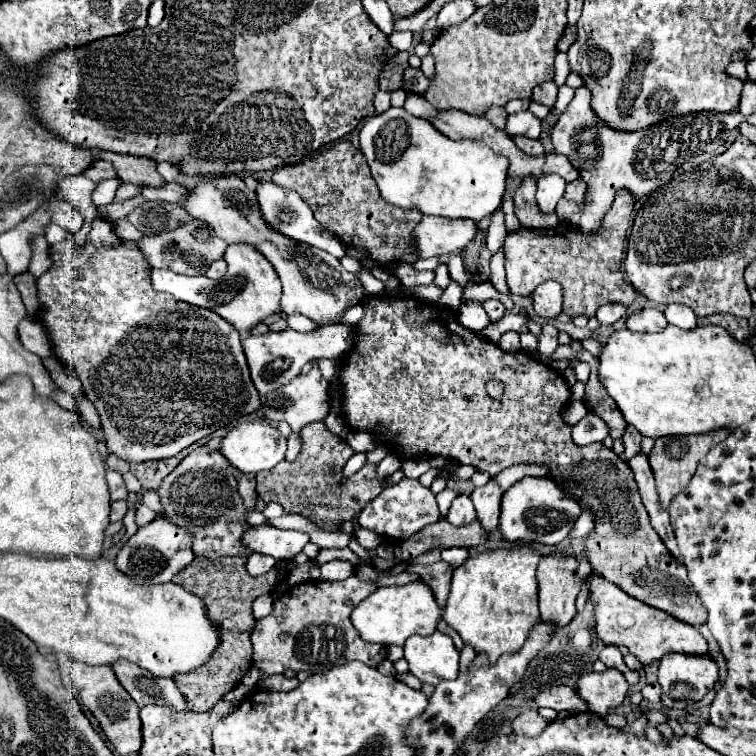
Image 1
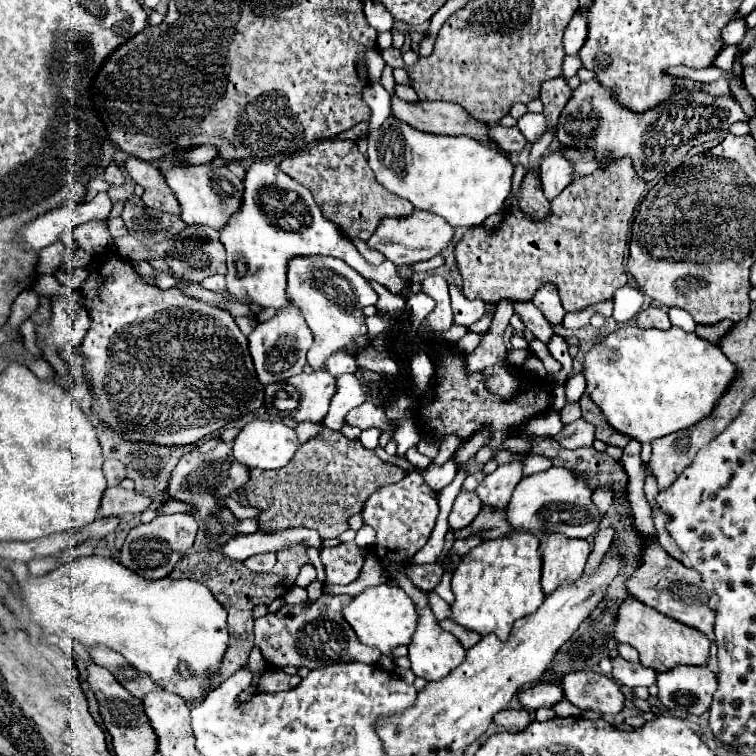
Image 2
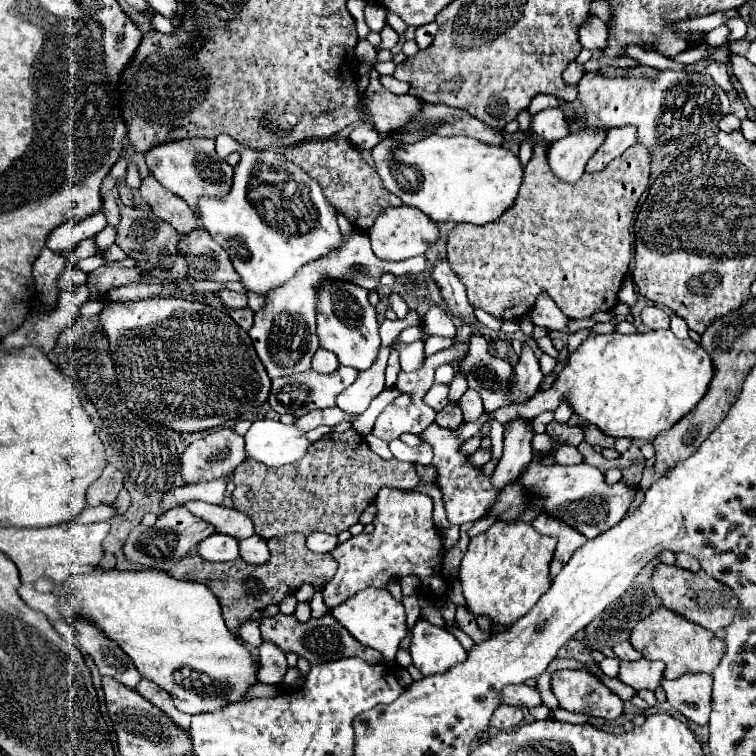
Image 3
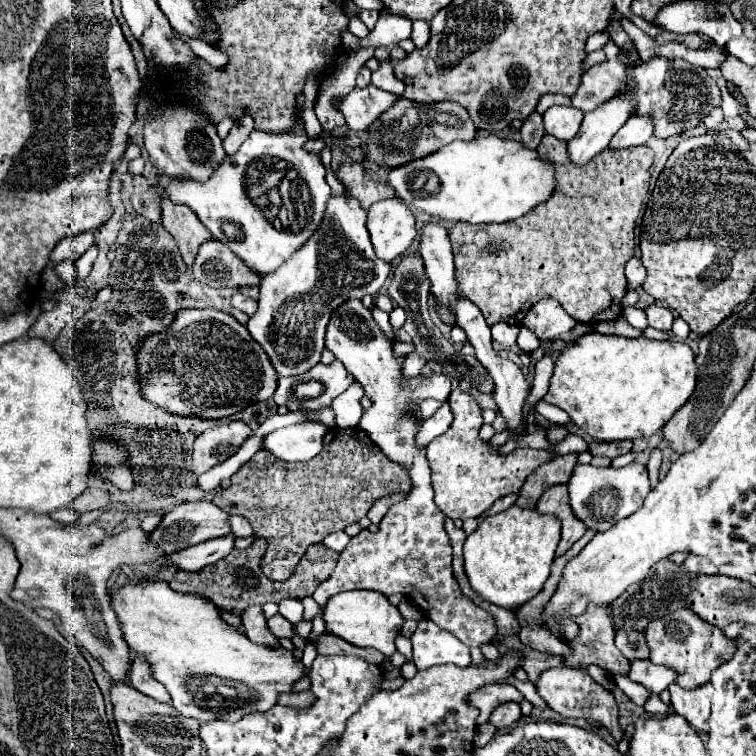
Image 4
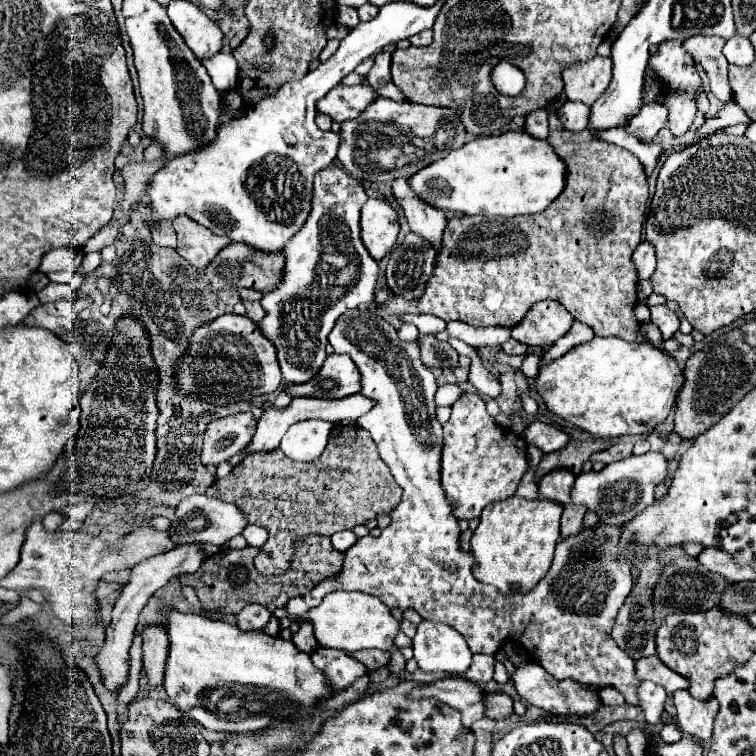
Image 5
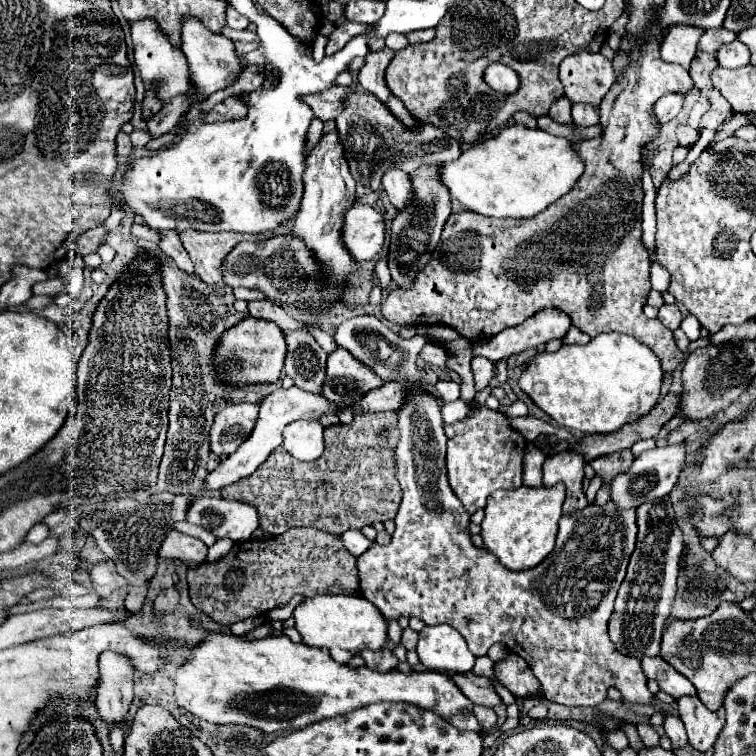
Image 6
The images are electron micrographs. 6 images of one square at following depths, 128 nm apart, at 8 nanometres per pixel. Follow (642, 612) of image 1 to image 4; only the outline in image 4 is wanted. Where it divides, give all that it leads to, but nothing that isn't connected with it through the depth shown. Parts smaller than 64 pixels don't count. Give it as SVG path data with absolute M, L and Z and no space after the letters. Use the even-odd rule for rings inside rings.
M686 608L650 622L644 630L644 638L650 650L650 660L676 670L676 684L684 688L696 688L708 682L712 670L734 656L734 640L728 640L720 628L700 620L696 614L692 614L692 610Z

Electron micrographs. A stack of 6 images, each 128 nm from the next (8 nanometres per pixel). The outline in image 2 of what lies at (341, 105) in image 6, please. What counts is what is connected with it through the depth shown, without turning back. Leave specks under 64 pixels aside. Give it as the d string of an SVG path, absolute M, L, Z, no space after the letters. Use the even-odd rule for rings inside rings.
M368 52L368 68L370 68L370 78L378 82L378 70L384 70L386 62L378 52ZM392 96L392 114L406 124L446 136L472 136L480 144L502 152L502 148L490 138L490 126L472 118L462 106L454 102L420 102L420 104L404 104L400 98Z

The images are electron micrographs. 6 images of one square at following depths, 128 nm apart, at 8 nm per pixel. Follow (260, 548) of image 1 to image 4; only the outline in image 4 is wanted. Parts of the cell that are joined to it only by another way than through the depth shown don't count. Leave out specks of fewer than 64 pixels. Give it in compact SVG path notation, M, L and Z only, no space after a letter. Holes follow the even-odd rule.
M332 532L332 534L328 534L328 536L322 540L322 544L324 544L326 548L330 548L330 550L342 552L342 550L346 548L348 540L350 540L350 538L348 538L344 532ZM222 536L222 538L212 538L204 544L196 544L192 548L184 548L180 552L174 552L170 560L188 572L196 572L208 564L216 564L218 560L226 558L234 550L234 536Z

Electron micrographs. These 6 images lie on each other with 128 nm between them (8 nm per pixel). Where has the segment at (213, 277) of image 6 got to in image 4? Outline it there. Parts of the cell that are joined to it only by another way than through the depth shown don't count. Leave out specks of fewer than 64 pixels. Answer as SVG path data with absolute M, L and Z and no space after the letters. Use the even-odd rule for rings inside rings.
M156 186L156 194L160 196L160 208L162 208L162 226L172 232L180 252L186 252L186 264L192 266L194 256L198 252L198 246L212 238L212 234L200 224L198 216L188 208L186 204L174 204L170 198L164 196L164 188Z

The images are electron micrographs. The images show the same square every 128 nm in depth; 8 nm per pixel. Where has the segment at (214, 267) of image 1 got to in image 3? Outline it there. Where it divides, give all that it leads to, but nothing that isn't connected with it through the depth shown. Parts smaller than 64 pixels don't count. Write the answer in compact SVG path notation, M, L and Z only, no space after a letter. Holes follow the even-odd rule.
M218 290L218 296L222 298L222 302L228 306L228 308L246 308L246 296L240 294L240 292L232 292L232 290Z

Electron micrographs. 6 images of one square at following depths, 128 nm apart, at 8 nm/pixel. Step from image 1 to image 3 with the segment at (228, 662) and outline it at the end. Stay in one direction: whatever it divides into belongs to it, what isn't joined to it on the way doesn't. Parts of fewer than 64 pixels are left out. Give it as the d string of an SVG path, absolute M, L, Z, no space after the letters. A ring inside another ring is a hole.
M300 532L270 538L270 562L264 566L250 566L242 558L236 562L208 562L198 554L190 554L174 562L168 574L176 580L194 580L206 584L222 606L228 630L238 638L238 628L250 620L252 612L268 604L280 604L286 596L294 594L302 582L310 582L318 590L318 578L330 580L336 572L336 562L330 554L314 554L306 548L306 536Z

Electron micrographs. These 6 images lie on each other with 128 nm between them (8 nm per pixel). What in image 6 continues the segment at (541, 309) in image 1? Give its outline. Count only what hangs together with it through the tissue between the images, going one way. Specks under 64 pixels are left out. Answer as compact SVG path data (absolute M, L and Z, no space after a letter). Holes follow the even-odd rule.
M544 308L538 310L532 318L524 320L522 324L502 330L500 334L480 344L476 342L472 346L472 352L474 356L480 354L498 362L512 354L520 354L530 348L540 348L550 340L564 338L568 328L570 328L570 318L564 312L556 308Z

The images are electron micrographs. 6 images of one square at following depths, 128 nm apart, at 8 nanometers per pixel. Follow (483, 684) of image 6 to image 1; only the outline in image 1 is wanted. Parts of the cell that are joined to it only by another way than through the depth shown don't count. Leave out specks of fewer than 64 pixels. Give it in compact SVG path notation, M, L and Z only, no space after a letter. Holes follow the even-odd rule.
M528 710L528 712L520 714L520 716L512 722L512 728L514 728L514 734L538 736L538 734L544 732L544 728L546 728L550 722L552 722L552 720L542 718L536 710Z

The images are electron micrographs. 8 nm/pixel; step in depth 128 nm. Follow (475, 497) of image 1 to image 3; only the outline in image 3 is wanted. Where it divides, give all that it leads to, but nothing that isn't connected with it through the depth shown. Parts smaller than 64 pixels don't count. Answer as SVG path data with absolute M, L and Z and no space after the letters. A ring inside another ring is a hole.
M516 418L512 428L504 434L504 454L492 474L494 488L502 490L520 478L520 474L532 460L530 440L532 432L524 428L524 418Z

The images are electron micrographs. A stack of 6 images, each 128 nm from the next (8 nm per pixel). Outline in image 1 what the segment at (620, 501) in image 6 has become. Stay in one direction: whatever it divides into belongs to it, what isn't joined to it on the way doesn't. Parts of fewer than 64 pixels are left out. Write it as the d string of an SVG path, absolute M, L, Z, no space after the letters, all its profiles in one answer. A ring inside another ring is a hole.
M528 476L524 480L518 480L514 486L510 486L504 492L498 530L502 538L512 544L536 542L544 546L556 546L568 536L574 520L580 514L582 514L582 506L576 500L566 498L562 490L554 484L554 480L550 480L548 476L544 478Z

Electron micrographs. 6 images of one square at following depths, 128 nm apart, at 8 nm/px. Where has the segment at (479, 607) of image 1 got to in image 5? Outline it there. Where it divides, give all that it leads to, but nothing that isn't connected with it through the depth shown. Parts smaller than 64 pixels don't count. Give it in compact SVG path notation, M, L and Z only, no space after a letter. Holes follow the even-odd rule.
M510 496L508 500L488 504L480 514L480 524L470 538L474 566L472 574L478 582L494 586L500 594L526 594L550 570L554 548L560 538L562 508L550 500L526 500Z

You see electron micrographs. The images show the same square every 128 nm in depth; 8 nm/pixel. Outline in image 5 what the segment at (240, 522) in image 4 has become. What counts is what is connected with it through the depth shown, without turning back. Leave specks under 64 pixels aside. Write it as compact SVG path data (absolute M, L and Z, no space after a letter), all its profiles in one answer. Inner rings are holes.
M248 524L248 526L244 528L242 536L246 538L246 542L248 542L248 544L252 544L252 546L258 546L258 548L260 548L260 546L264 546L268 532L266 532L262 526L254 526L254 524Z

